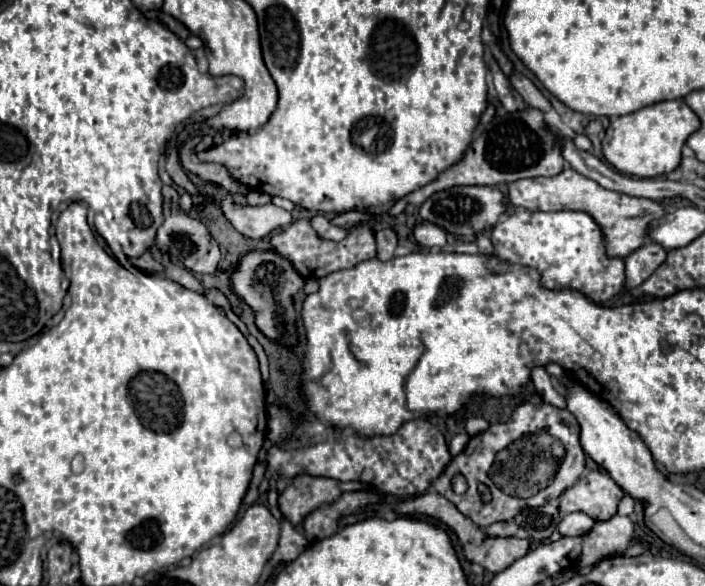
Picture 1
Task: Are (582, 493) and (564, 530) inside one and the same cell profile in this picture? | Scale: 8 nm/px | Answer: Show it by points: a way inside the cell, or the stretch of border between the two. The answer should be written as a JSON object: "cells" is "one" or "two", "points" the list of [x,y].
{"cells":"two","points":[[563,516],[573,512],[582,512],[588,514],[591,518],[593,518],[593,520],[596,521]]}

